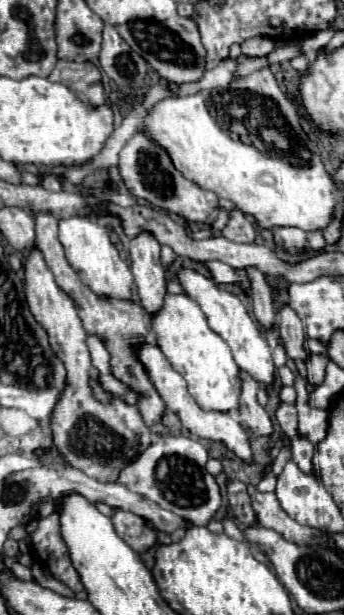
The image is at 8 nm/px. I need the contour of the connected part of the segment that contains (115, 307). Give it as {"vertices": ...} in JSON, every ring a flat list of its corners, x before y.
{"vertices":[[37,212,33,214,35,220,35,234,37,234,37,248,43,252,45,262,49,264,49,268,55,274,57,284,73,298,77,312,83,320,83,328,87,332,97,332,97,336,101,336,105,340,105,346,109,348,111,354,111,364,113,364,113,374,119,380,125,380,125,384,129,384,129,388,133,388,135,392,139,392,141,400,139,400,139,412,143,416,143,420,147,422,147,426,153,432,161,432,161,416,165,412,165,404,161,400,161,396,157,394,157,390,151,386,145,370,141,368,139,360,135,358,133,346,145,342,145,336,149,334,149,316,145,314,143,306,133,302,133,300,115,300,115,298,103,298,97,296,87,284,83,284,77,276,77,272,69,266,65,254,63,254,63,246,57,238,57,218,51,212]]}

